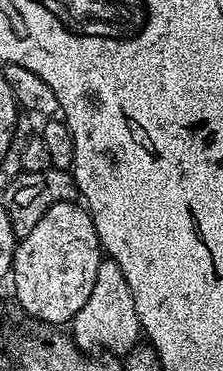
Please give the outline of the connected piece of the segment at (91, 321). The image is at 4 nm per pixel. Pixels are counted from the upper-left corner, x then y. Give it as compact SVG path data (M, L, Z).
M104 258L98 265L96 282L89 301L71 322L71 338L79 349L86 353L103 352L111 355L125 355L140 342L142 329L140 317L133 302L133 293L129 291L129 283L111 258Z

